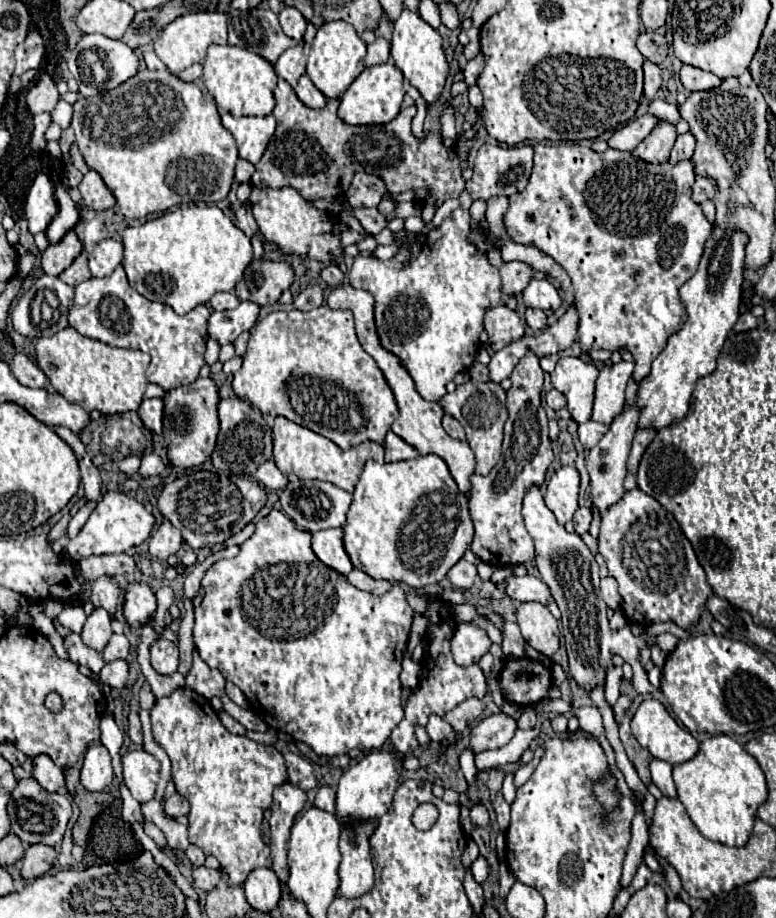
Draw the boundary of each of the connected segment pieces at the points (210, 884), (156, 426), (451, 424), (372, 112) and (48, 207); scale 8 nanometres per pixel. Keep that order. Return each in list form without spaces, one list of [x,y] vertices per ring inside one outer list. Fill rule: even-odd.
[[[194,868],[192,872],[194,878],[194,886],[202,892],[210,892],[218,882],[220,882],[220,870],[210,870],[210,868]]]
[[[150,398],[144,400],[138,408],[138,414],[146,428],[154,434],[162,434],[162,420],[164,420],[164,400],[162,398]]]
[[[446,414],[444,418],[442,418],[442,426],[444,426],[444,430],[452,436],[452,438],[458,438],[458,440],[466,440],[466,436],[464,436],[464,428],[462,428],[462,424],[454,418],[454,416],[450,416],[450,414]]]
[[[380,64],[380,66],[368,66],[362,70],[362,74],[350,84],[350,88],[340,98],[338,116],[346,124],[386,124],[394,120],[400,112],[400,104],[404,100],[404,84],[402,84],[402,72],[394,64]]]
[[[46,174],[36,176],[36,180],[28,192],[24,212],[28,219],[28,230],[32,234],[44,232],[48,228],[50,220],[56,216],[58,204],[54,198],[52,182]]]

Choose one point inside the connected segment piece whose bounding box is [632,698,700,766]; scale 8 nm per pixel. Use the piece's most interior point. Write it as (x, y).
(654, 728)

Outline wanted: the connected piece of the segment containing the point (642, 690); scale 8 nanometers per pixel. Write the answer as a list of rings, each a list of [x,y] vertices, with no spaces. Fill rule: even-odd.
[[[530,488],[530,492],[526,494],[522,516],[526,522],[526,530],[530,532],[536,544],[536,566],[540,570],[540,578],[548,584],[550,594],[562,612],[562,634],[564,634],[572,680],[584,692],[590,692],[596,686],[602,686],[606,682],[606,672],[610,672],[612,668],[612,656],[618,654],[633,668],[634,690],[642,696],[654,694],[658,688],[650,684],[648,672],[640,666],[638,660],[632,660],[632,658],[637,658],[640,650],[649,645],[660,646],[664,652],[672,652],[674,644],[678,644],[678,638],[672,634],[652,637],[646,631],[634,636],[628,626],[620,630],[612,630],[606,616],[608,606],[598,594],[598,582],[600,582],[598,564],[592,552],[588,550],[588,546],[582,542],[582,538],[576,532],[566,532],[566,528],[556,522],[554,514],[544,504],[542,492],[538,488]]]

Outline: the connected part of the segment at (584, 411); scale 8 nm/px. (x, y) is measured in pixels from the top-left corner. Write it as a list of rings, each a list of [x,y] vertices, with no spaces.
[[[560,358],[552,374],[552,384],[568,400],[566,408],[572,418],[582,424],[592,416],[594,382],[598,378],[598,368],[580,358]]]

